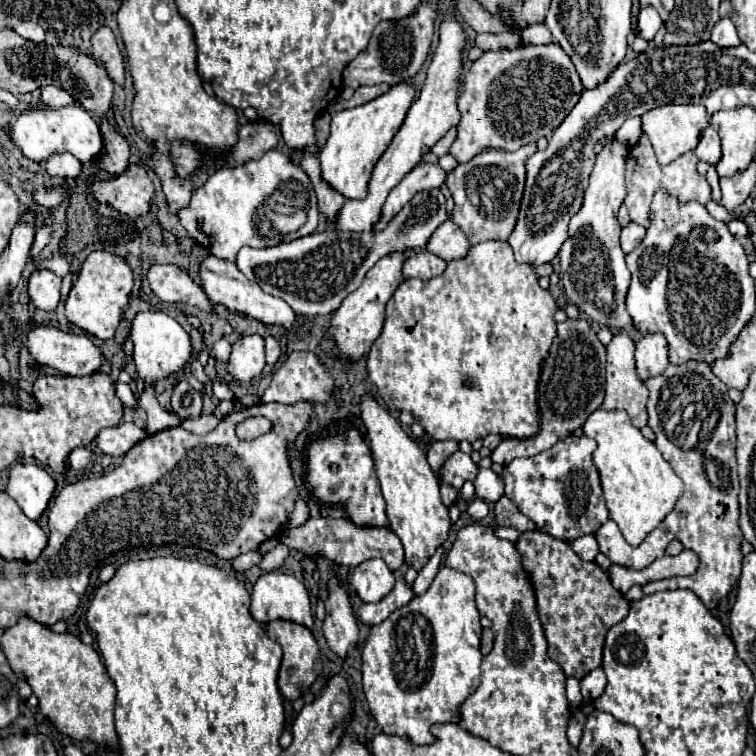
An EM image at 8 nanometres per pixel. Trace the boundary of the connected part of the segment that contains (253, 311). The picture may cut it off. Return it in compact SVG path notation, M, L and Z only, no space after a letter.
M208 255L200 267L198 267L198 275L202 279L202 289L204 293L208 295L208 299L216 305L222 305L226 307L228 311L238 311L238 313L244 313L260 323L266 323L266 325L276 325L276 327L284 327L284 329L292 329L298 325L298 315L290 309L290 305L286 305L286 301L282 301L280 297L274 297L274 295L268 295L260 289L260 285L256 281L248 281L236 267L236 263L232 261L224 261L224 259L218 259L214 255Z

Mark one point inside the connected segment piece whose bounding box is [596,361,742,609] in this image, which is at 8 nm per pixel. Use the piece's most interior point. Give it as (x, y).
(687, 406)

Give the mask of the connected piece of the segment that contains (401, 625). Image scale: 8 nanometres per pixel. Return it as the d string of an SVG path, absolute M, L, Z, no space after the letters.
M440 567L426 593L396 609L386 621L374 625L362 649L362 689L376 723L388 735L406 735L416 745L434 741L430 725L458 721L458 709L480 685L480 613L476 609L476 583L470 575Z

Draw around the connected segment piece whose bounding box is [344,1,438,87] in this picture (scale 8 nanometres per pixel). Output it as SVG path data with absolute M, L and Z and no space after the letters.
M426 1L418 7L418 13L414 17L406 17L402 21L378 23L378 27L372 33L370 45L344 69L344 83L360 83L362 87L362 85L378 85L378 83L396 85L398 81L412 79L428 55L436 17L438 11L430 5L430 1Z

